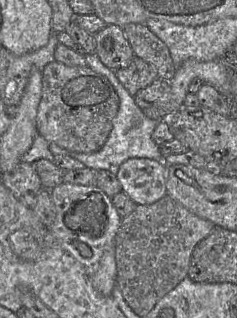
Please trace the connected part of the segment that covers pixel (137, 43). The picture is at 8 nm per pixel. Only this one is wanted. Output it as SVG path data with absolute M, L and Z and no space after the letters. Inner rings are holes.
M131 23L123 28L135 57L154 66L158 79L170 82L175 75L176 68L167 46L146 24Z

